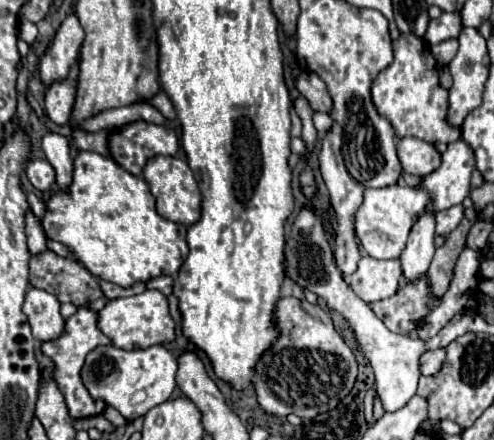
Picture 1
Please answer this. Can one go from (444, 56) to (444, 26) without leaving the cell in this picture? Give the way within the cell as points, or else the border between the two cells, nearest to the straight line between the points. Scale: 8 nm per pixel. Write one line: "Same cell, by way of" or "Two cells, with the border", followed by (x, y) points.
Two cells, with the border (430, 46), (438, 45), (443, 41), (447, 41), (447, 39), (458, 39)

